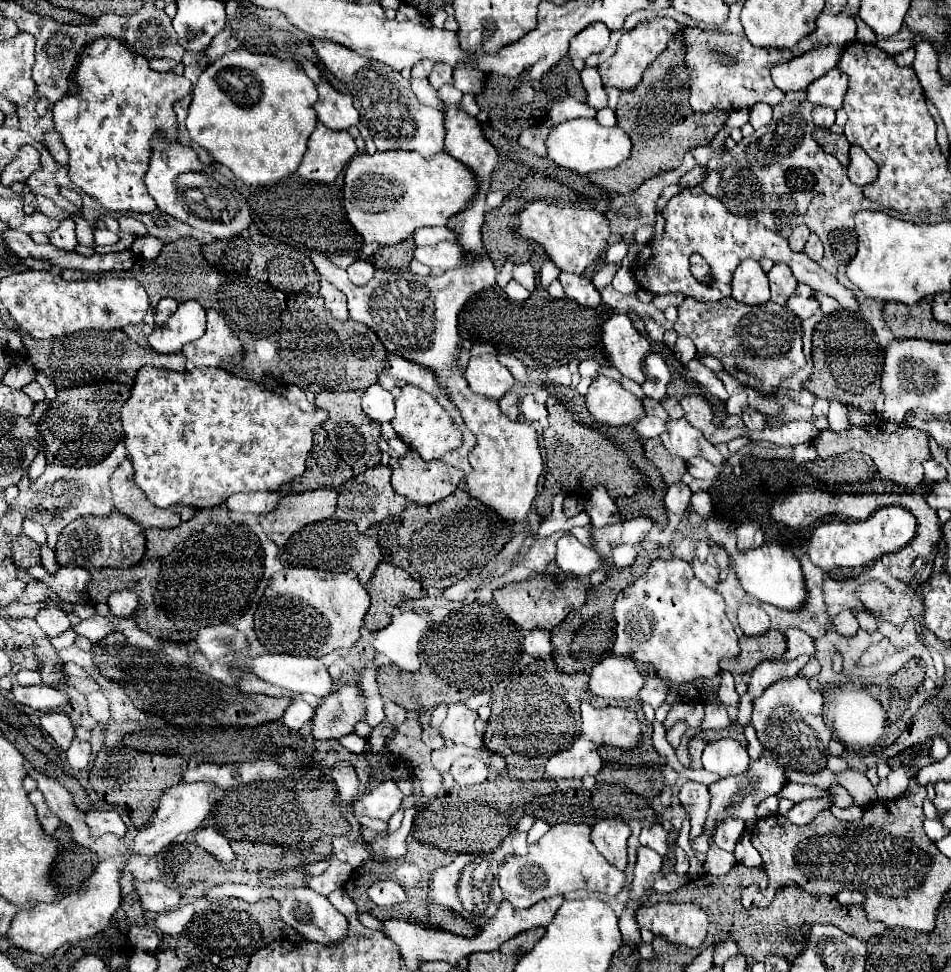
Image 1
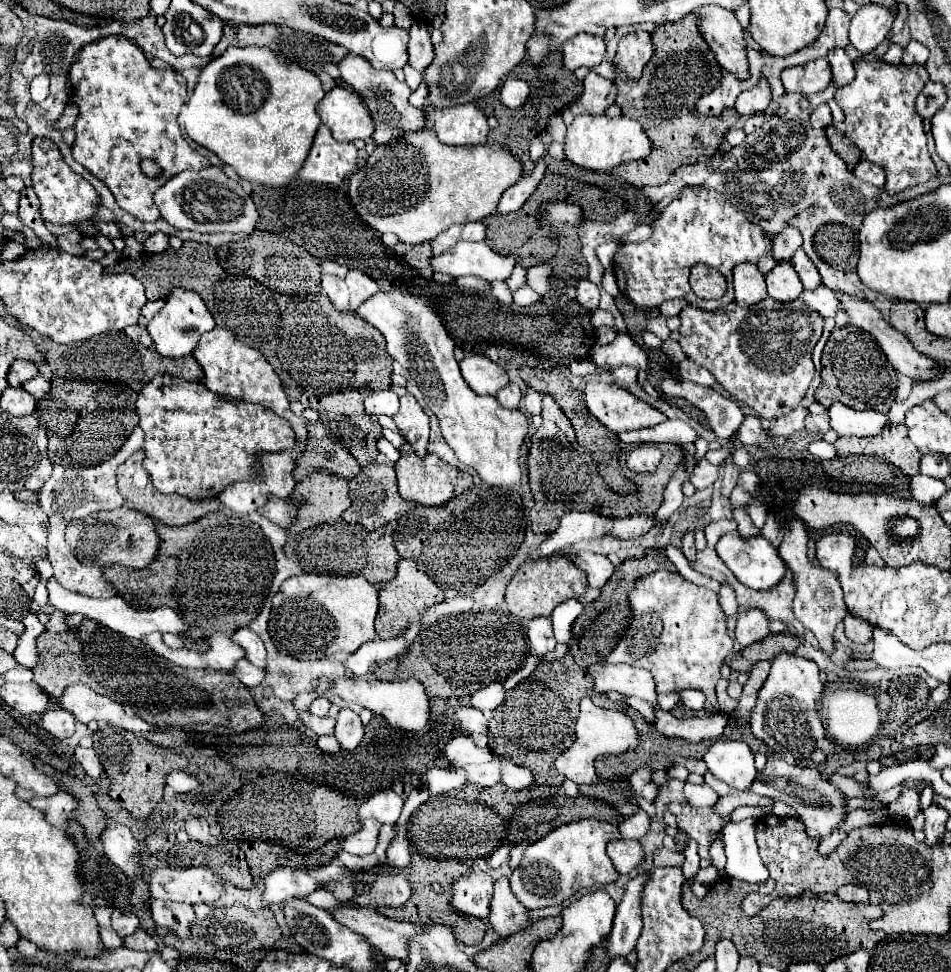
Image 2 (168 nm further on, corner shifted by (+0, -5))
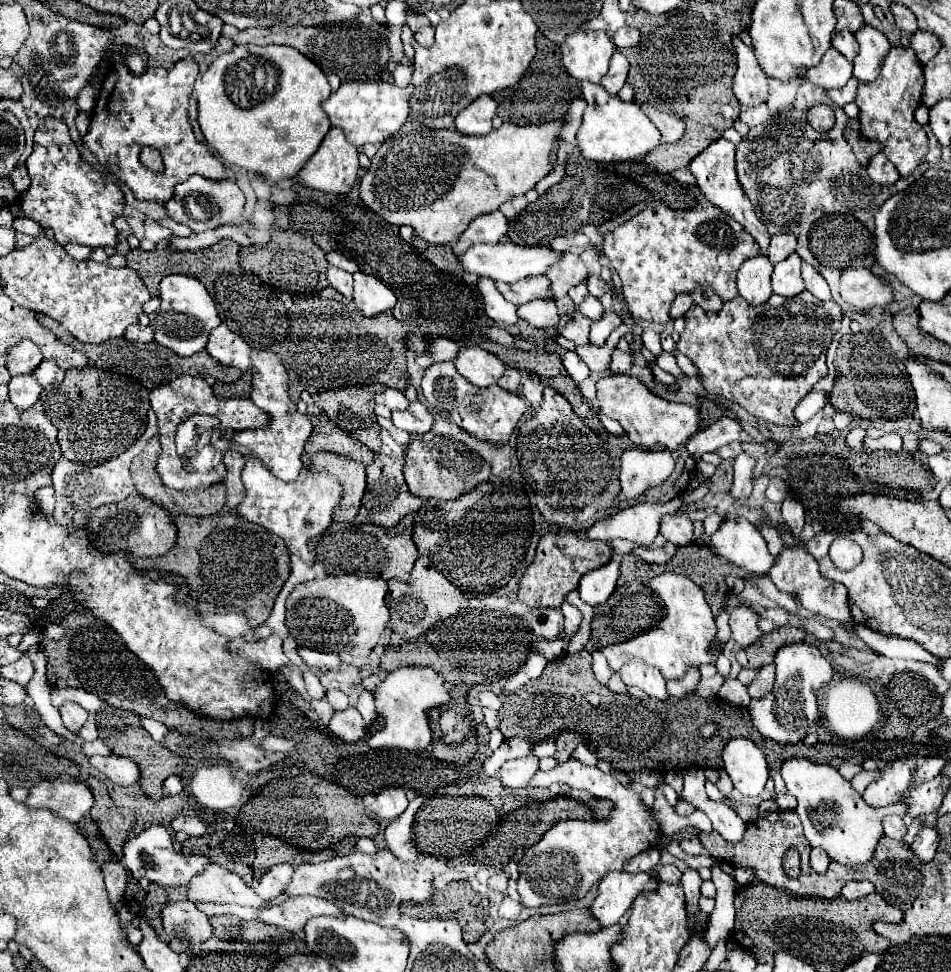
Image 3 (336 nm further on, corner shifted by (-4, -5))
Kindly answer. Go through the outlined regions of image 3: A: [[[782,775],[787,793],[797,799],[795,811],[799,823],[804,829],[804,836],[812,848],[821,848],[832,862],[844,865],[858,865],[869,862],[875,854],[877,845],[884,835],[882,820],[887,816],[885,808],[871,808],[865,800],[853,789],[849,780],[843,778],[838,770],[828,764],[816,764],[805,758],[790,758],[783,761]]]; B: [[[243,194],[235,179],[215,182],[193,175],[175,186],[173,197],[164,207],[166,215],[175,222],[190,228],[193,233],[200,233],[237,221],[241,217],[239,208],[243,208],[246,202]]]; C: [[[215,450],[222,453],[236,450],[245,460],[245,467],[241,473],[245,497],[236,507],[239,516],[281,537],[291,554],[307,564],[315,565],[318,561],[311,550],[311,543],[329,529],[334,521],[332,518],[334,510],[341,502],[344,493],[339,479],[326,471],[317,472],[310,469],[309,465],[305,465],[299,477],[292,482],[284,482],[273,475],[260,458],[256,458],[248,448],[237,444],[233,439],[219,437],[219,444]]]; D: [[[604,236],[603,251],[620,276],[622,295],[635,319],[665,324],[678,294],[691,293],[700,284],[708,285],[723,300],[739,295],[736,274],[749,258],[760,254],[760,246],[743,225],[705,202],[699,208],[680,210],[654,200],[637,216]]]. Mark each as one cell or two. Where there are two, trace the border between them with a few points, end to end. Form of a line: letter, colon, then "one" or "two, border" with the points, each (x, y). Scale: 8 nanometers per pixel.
A: one
B: one
C: one
D: one

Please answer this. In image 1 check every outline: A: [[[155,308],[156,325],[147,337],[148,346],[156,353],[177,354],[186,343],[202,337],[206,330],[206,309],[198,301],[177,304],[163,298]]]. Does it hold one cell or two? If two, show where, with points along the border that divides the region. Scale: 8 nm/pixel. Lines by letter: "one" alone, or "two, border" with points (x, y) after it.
A: two, border (178, 304), (165, 322), (156, 325)

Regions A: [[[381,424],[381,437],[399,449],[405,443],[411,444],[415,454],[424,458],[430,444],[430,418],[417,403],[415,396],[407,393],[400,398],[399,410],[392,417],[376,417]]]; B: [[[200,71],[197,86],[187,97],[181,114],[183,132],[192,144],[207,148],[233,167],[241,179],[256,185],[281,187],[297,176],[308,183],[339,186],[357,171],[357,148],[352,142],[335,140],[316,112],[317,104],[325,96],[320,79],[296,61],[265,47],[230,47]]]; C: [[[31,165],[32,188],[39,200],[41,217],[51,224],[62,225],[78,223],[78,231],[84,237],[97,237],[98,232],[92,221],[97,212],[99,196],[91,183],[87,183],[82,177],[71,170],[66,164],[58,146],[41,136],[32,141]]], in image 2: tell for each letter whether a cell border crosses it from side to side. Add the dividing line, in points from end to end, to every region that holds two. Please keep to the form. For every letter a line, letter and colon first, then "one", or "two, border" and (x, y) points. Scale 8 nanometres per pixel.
A: two, border (392, 417), (400, 435), (406, 442)
B: two, border (322, 123), (314, 133), (308, 153), (297, 175)
C: one

